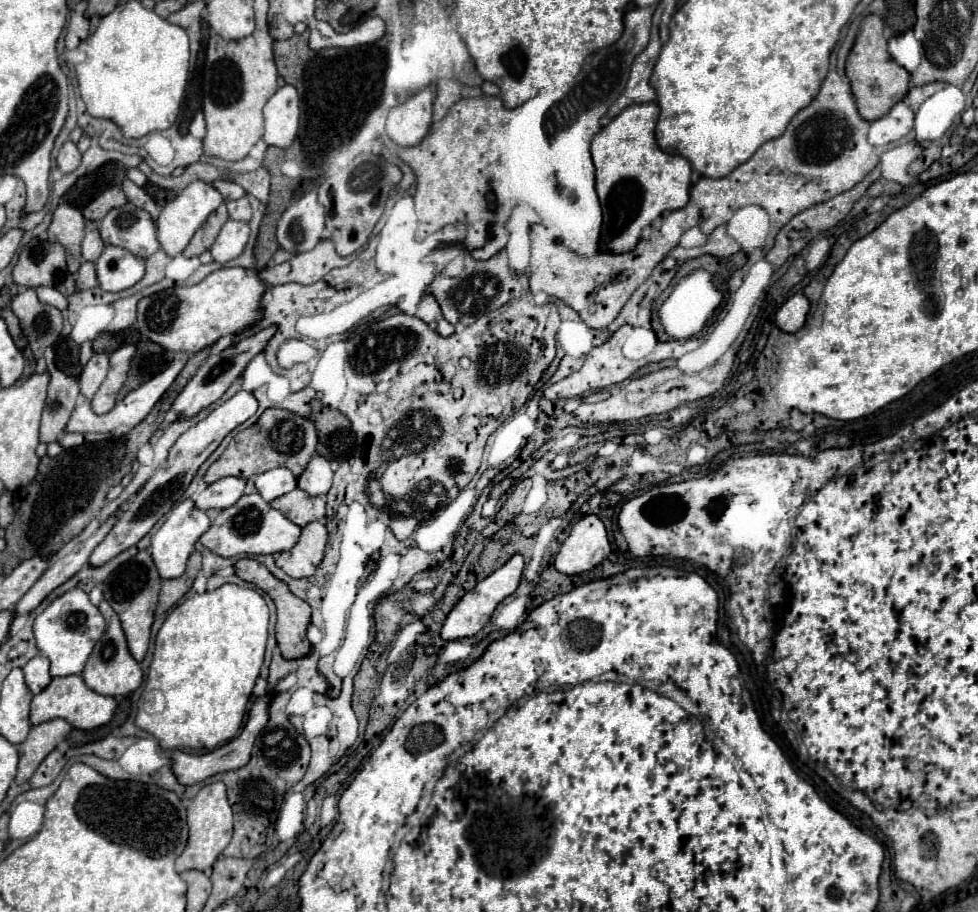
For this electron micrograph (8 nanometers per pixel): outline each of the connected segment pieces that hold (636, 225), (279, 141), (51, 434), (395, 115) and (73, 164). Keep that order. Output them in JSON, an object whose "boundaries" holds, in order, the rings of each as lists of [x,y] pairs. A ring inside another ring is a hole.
{"boundaries":[[[[641,103],[631,105],[621,111],[609,125],[605,125],[593,139],[591,155],[597,169],[597,195],[603,205],[603,231],[599,247],[603,251],[625,253],[633,251],[641,231],[661,213],[675,211],[687,205],[689,201],[689,187],[691,187],[691,163],[681,155],[669,155],[659,149],[655,141],[655,123],[659,119],[659,105],[657,103]]],[[[283,85],[277,93],[267,101],[265,113],[265,135],[263,141],[273,147],[291,147],[299,121],[301,120],[301,101],[297,97],[297,89],[293,85]]],[[[45,351],[47,373],[49,373],[49,393],[41,419],[41,441],[51,443],[57,441],[65,431],[65,425],[75,409],[75,401],[79,395],[79,379],[75,375],[67,375],[55,367],[53,351]]],[[[423,89],[409,101],[393,107],[387,117],[387,135],[391,141],[403,147],[419,145],[431,129],[431,105],[433,93]]],[[[65,141],[63,147],[59,149],[59,155],[57,155],[57,165],[63,173],[71,173],[79,167],[81,163],[81,153],[77,149],[77,145],[73,141]]]]}

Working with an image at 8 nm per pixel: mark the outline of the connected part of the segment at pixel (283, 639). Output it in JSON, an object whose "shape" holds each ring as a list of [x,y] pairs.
{"shape":[[[239,559],[235,563],[235,571],[237,575],[243,579],[243,581],[249,581],[249,583],[255,583],[259,589],[263,589],[275,603],[277,607],[277,625],[275,625],[275,631],[277,631],[277,643],[279,643],[279,649],[281,649],[281,655],[285,659],[299,659],[299,657],[305,657],[309,651],[311,651],[311,643],[307,641],[307,627],[309,627],[309,619],[311,619],[311,607],[295,597],[287,585],[283,581],[279,581],[275,575],[269,573],[269,569],[255,561],[255,559]]]}

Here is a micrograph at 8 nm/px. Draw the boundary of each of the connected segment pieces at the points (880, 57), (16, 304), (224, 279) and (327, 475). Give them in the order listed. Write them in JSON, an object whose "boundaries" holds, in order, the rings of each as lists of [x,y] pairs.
{"boundaries":[[[[869,15],[861,23],[859,37],[847,59],[847,77],[857,101],[857,109],[863,119],[875,121],[889,113],[889,109],[899,103],[909,91],[909,73],[893,61],[887,51],[887,41],[883,37],[883,19],[879,15]]],[[[25,289],[23,293],[19,293],[13,299],[11,309],[21,321],[23,335],[27,337],[33,349],[33,355],[41,359],[43,349],[53,345],[63,329],[63,317],[59,309],[51,305],[43,305],[37,299],[35,289]]],[[[223,267],[207,275],[201,283],[191,287],[165,289],[147,295],[137,305],[137,329],[143,337],[159,343],[169,351],[199,353],[229,333],[241,333],[245,327],[261,319],[259,301],[263,283],[249,269]]],[[[315,455],[309,461],[305,473],[299,477],[299,489],[307,491],[309,495],[325,495],[331,489],[331,483],[333,483],[331,463],[321,455]]]]}

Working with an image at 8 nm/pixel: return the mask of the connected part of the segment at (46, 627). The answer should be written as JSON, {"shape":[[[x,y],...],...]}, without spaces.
{"shape":[[[71,589],[57,597],[35,617],[33,633],[37,639],[37,649],[51,661],[51,677],[65,677],[83,671],[87,657],[91,655],[95,643],[105,631],[105,619],[99,609],[89,601],[87,593],[81,589]]]}

